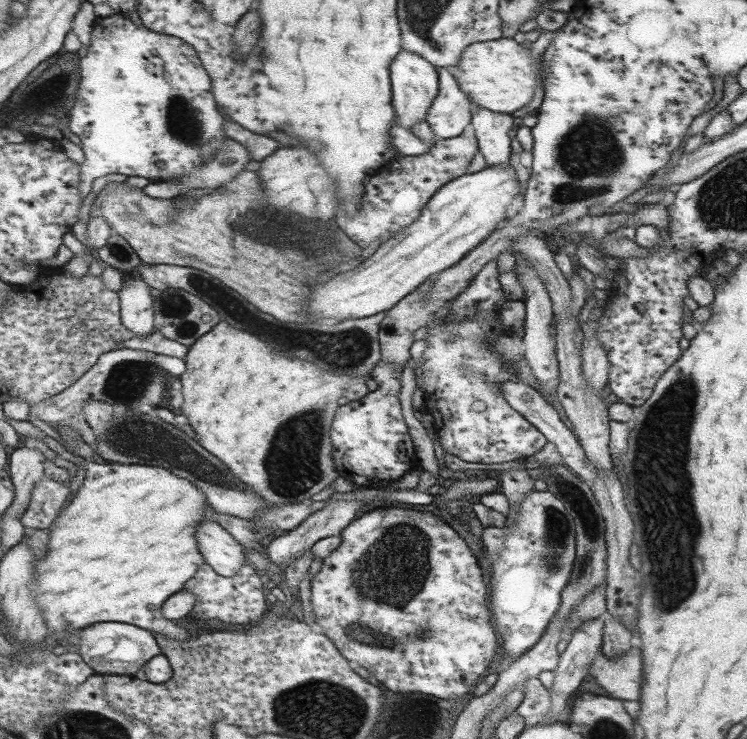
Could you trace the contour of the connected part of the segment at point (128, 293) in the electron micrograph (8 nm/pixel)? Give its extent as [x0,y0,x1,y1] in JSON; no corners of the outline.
[121,278,157,336]

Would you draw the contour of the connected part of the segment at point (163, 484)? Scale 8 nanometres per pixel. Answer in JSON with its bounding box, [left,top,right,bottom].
[34,461,208,640]

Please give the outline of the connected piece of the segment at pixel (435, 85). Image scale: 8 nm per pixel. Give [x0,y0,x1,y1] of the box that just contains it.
[394,50,440,129]

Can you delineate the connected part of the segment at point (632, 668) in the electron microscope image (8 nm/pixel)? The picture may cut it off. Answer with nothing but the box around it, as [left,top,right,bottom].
[588,647,642,700]

